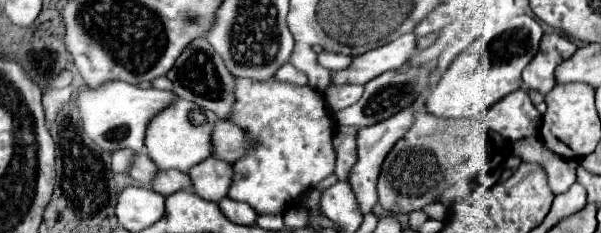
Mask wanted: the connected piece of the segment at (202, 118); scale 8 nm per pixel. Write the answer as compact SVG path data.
M178 98L166 112L160 112L154 116L150 130L146 130L146 150L148 156L154 160L154 164L160 170L180 170L188 172L192 166L200 164L208 156L212 156L212 128L218 122L218 116L210 110L202 110L196 104Z

